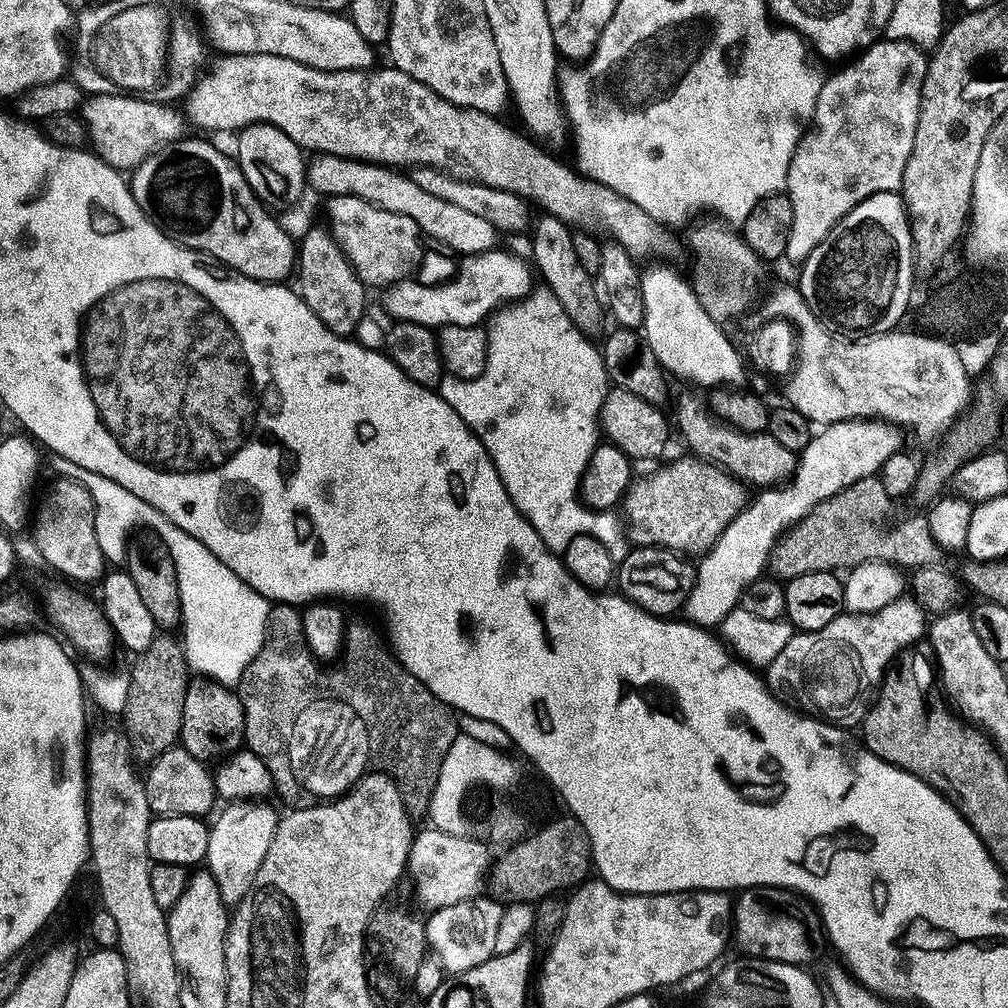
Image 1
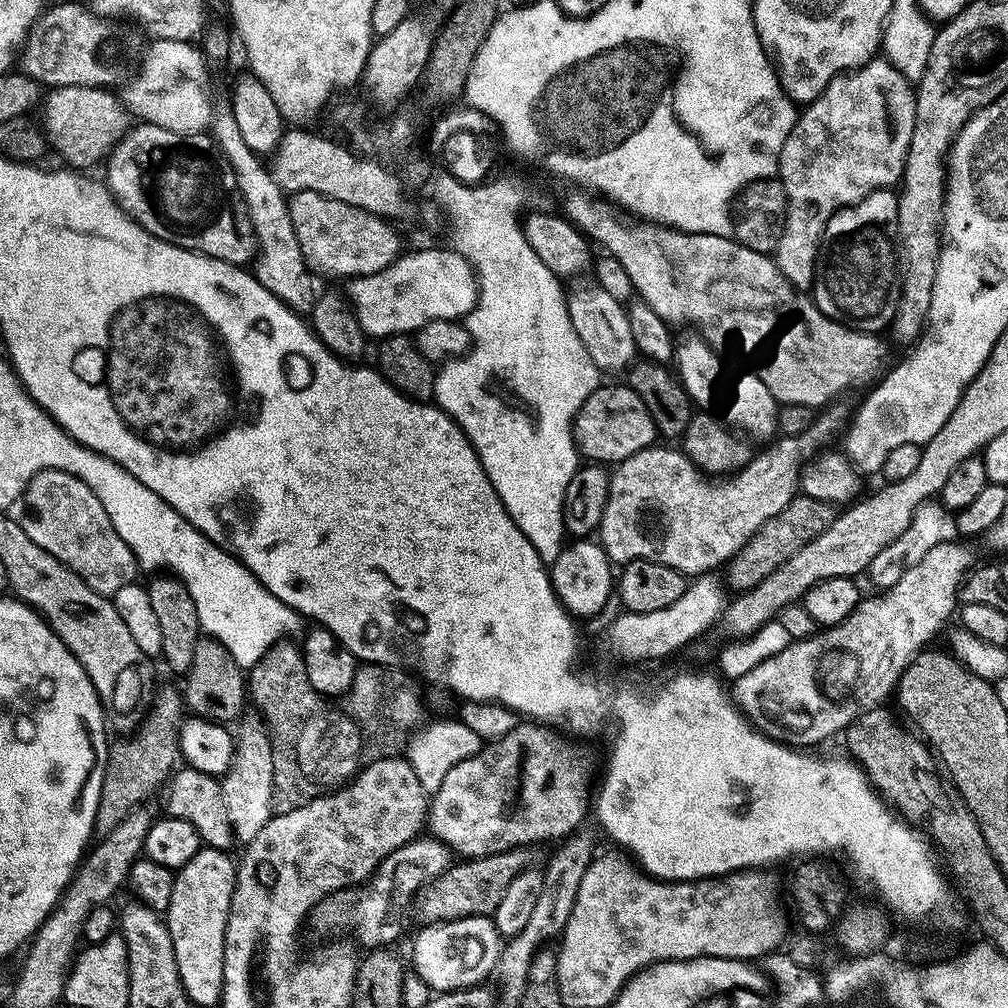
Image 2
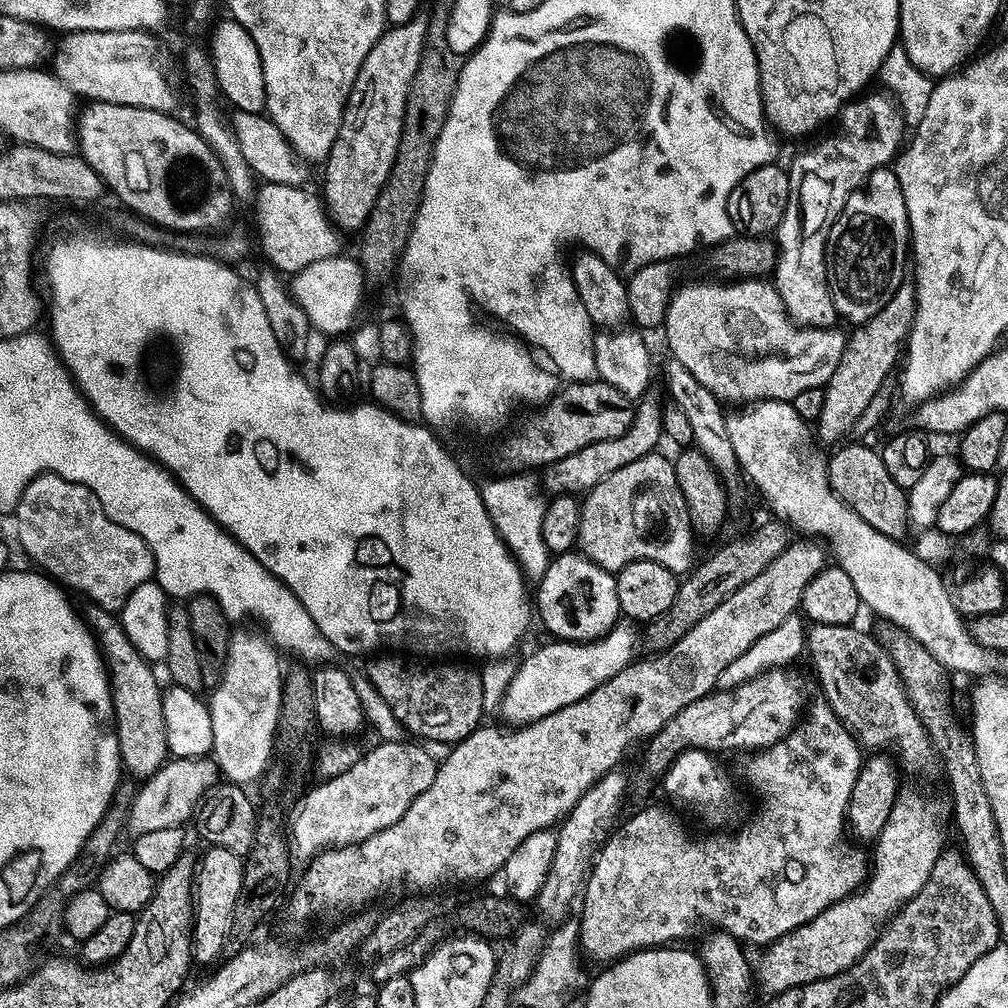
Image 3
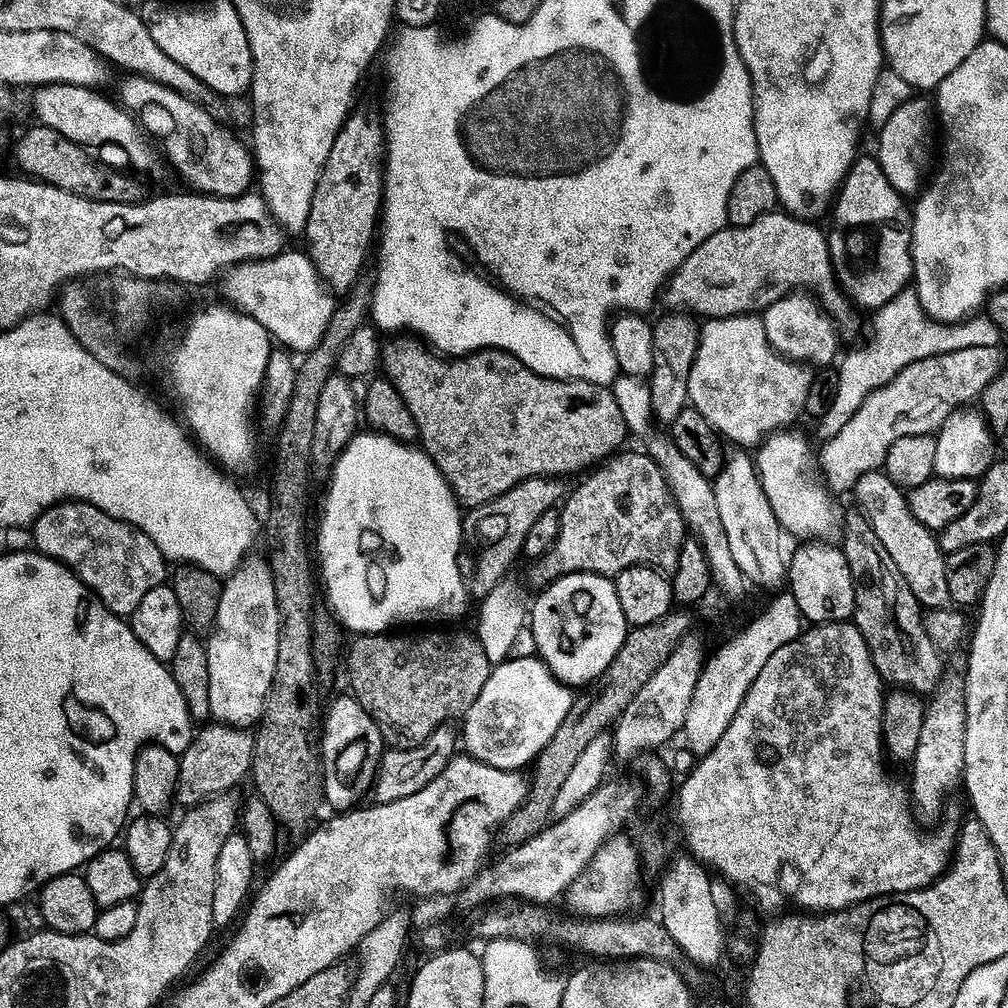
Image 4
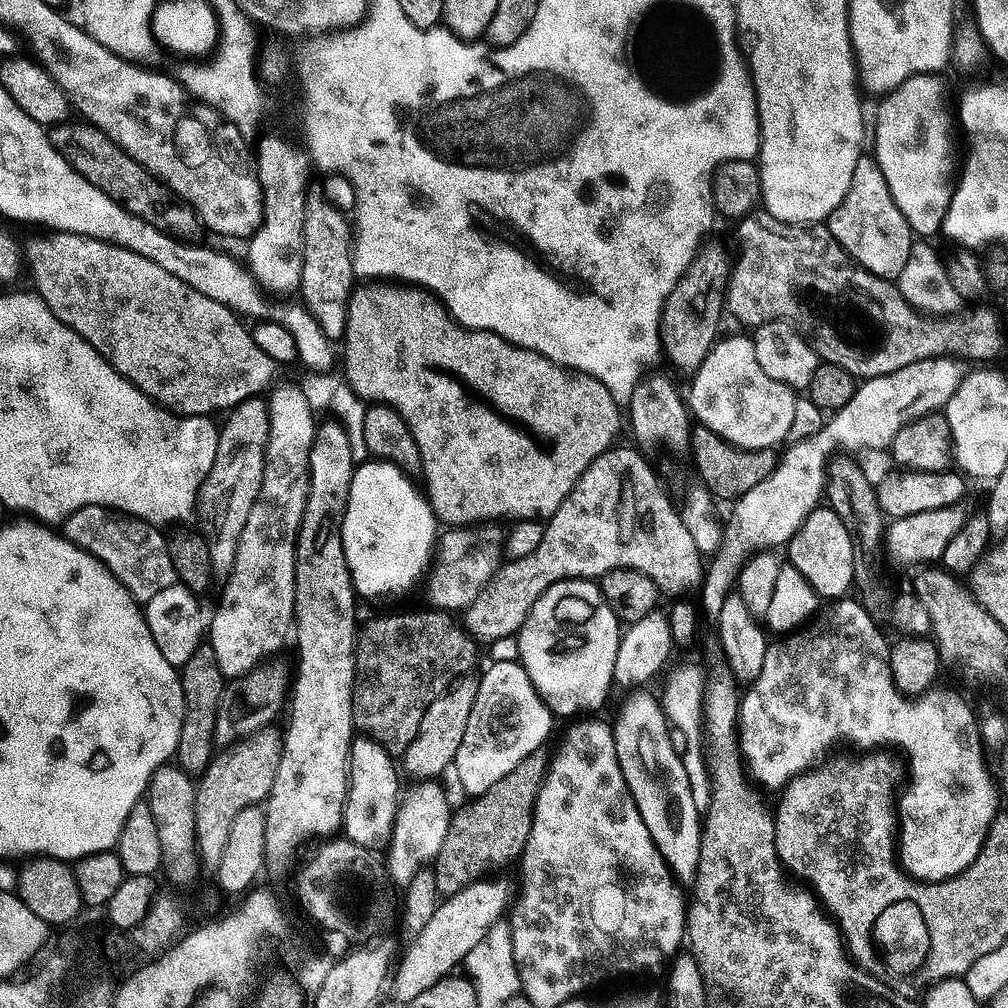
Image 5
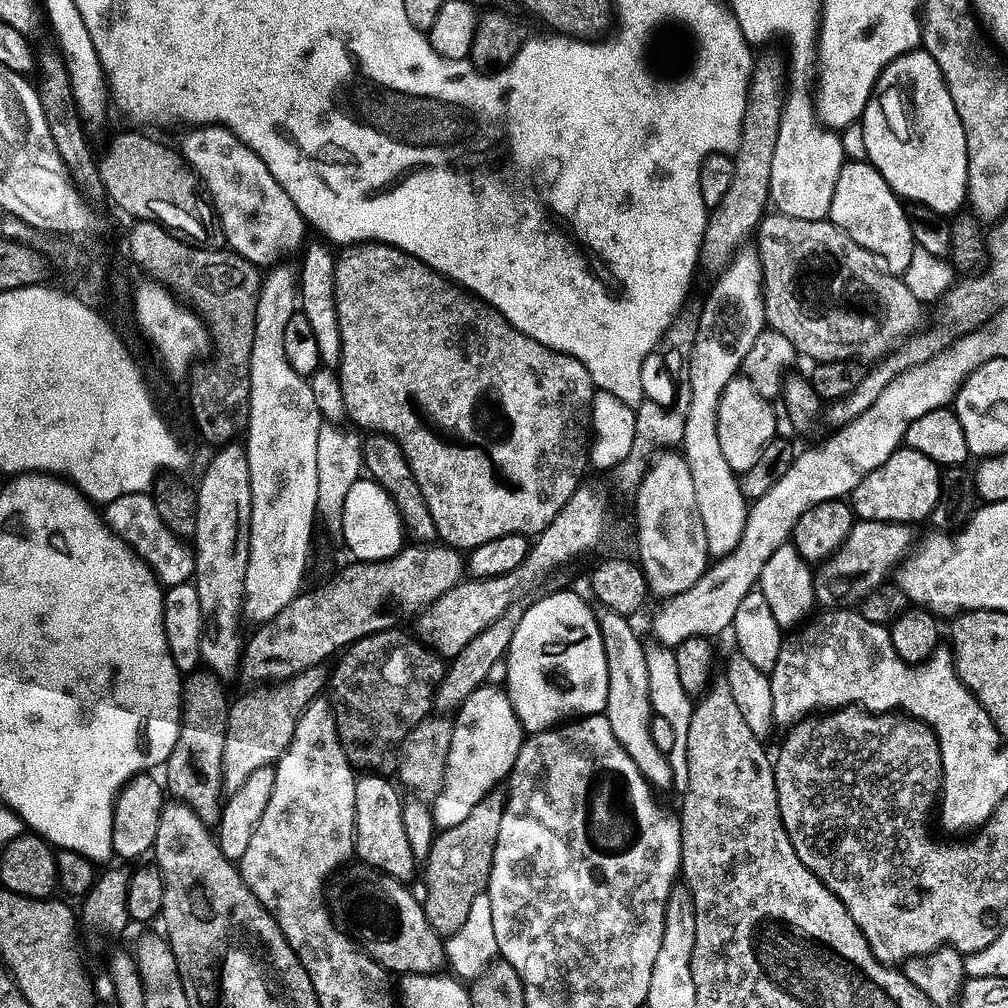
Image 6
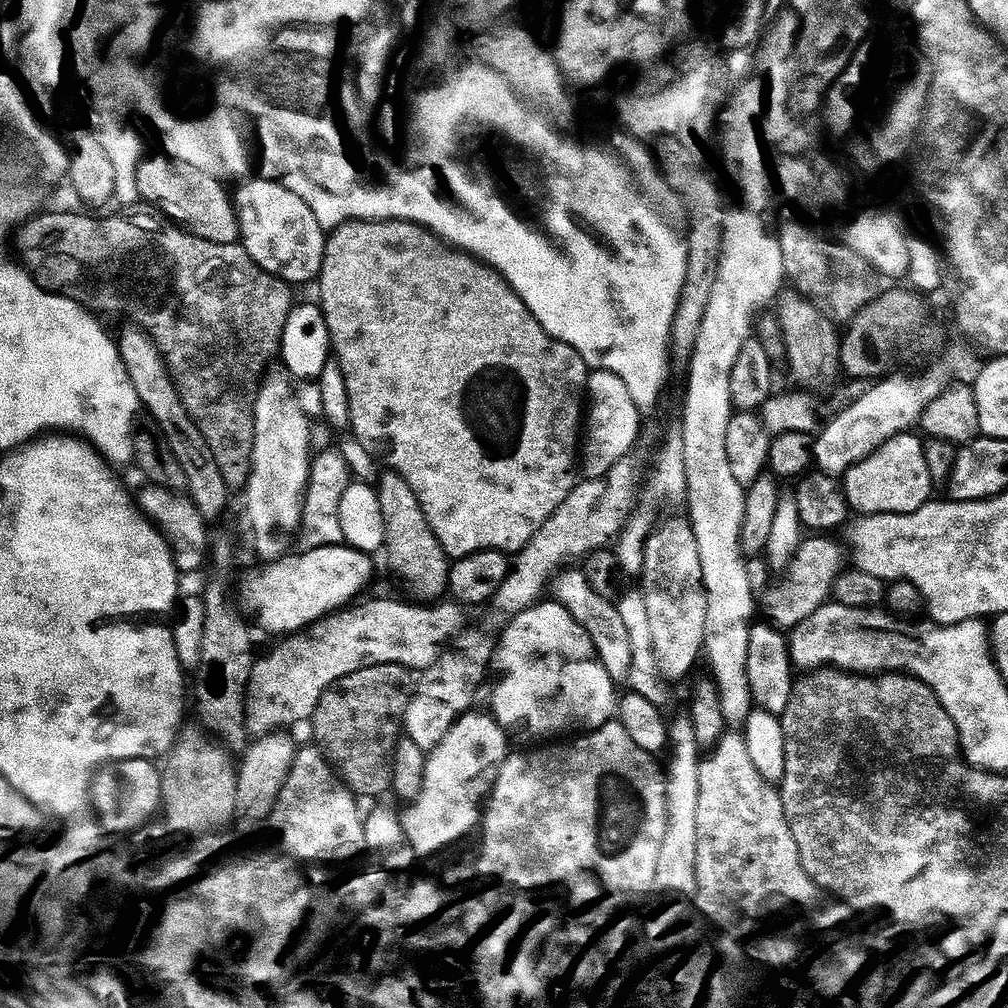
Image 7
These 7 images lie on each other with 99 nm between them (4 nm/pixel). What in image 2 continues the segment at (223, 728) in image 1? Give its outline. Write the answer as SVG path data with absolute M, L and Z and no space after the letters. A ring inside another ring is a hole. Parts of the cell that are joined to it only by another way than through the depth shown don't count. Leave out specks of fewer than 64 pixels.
M202 636L196 643L194 663L186 680L188 684L184 686L185 705L199 719L230 724L230 721L241 714L246 702L248 703L248 680L245 671L234 661L230 650L212 637Z

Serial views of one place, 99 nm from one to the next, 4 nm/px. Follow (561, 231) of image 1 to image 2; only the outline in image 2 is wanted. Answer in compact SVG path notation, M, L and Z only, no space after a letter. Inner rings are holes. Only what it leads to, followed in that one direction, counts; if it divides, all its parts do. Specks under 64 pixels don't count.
M584 284L581 288L576 288L573 292L571 289L567 293L568 313L574 322L574 330L578 338L582 338L582 346L586 346L586 354L590 354L590 358L601 373L627 373L638 360L629 309L614 298L610 298L610 294L606 294L604 288L592 286Z

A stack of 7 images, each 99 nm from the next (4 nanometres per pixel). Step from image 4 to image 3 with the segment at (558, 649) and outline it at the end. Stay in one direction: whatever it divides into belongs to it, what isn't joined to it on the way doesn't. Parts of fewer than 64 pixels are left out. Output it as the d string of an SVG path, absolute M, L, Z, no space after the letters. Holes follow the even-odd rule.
M579 554L558 556L548 565L548 573L539 581L540 608L538 604L538 620L544 623L549 637L569 644L590 644L608 635L613 628L621 623L622 613L618 594L616 593L616 576L602 570L594 562Z

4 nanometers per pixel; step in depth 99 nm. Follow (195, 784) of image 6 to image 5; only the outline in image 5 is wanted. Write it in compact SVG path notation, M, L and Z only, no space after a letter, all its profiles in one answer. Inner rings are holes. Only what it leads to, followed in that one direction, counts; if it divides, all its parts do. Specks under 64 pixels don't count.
M205 642L190 658L190 662L186 662L184 668L179 669L179 673L184 695L184 725L182 726L178 764L189 774L203 774L208 771L208 765L214 759L212 748L214 749L216 744L218 710L224 697L226 681L218 666L218 654L214 654L212 645L208 642Z

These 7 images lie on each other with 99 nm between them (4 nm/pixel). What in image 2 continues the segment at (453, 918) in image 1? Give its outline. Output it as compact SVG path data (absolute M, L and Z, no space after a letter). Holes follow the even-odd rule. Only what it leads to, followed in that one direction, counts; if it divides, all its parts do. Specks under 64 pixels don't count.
M471 916L470 918L462 918L461 920L450 920L445 924L429 924L419 929L420 937L416 940L416 945L412 948L412 964L411 967L414 972L421 976L431 988L431 991L436 994L443 994L445 992L465 992L468 988L479 988L485 983L484 980L488 975L490 977L497 971L499 966L500 954L502 949L502 937L500 932L496 929L496 924L492 918L486 916Z

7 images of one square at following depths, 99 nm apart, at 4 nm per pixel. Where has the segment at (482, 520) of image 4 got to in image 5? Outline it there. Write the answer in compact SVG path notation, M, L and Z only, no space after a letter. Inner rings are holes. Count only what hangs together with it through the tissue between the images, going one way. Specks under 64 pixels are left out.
M483 523L477 527L453 527L445 531L438 542L432 576L433 609L463 614L500 573L506 563L505 529L499 523ZM436 572L436 573L435 573Z

